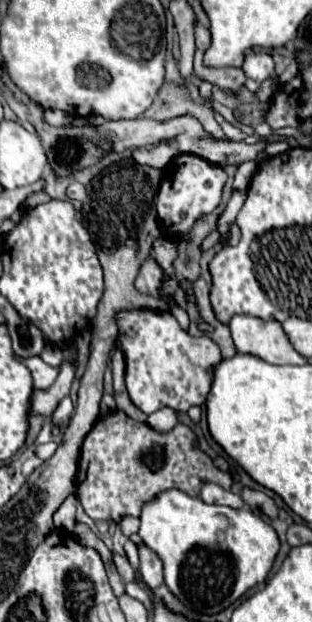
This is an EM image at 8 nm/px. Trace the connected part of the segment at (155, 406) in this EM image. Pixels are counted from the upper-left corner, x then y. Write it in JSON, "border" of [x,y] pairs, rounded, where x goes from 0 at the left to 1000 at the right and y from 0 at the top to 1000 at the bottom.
{"border":[[[413,498],[413,502],[381,502],[375,508],[381,518],[381,556],[401,569],[401,617],[420,646],[465,662],[471,669],[542,653],[567,666],[599,662],[612,653],[644,653],[670,633],[676,624],[676,592],[702,585],[708,579],[708,563],[702,556],[663,540],[612,540],[587,527],[574,527],[574,518],[548,502],[490,502],[490,498]]]}

